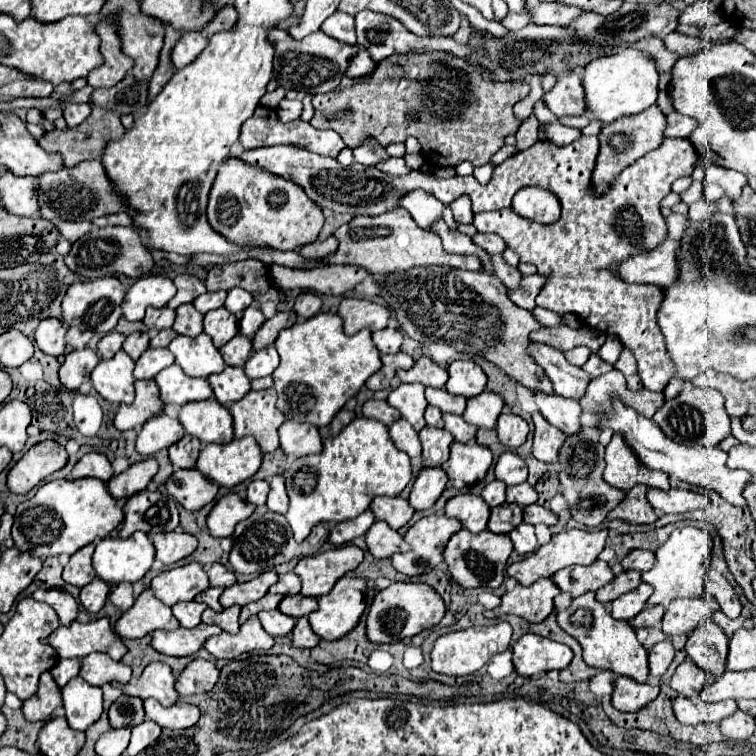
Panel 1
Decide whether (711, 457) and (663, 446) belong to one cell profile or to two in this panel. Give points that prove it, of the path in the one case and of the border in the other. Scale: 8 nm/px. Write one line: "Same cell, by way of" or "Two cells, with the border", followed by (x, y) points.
Same cell, by way of (687, 455)

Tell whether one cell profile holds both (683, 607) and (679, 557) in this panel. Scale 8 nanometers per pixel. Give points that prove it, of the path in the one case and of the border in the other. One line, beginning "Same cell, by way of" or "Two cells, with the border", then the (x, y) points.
Two cells, with the border (665, 607), (668, 607), (675, 599), (693, 598), (696, 596), (701, 596), (703, 592)

